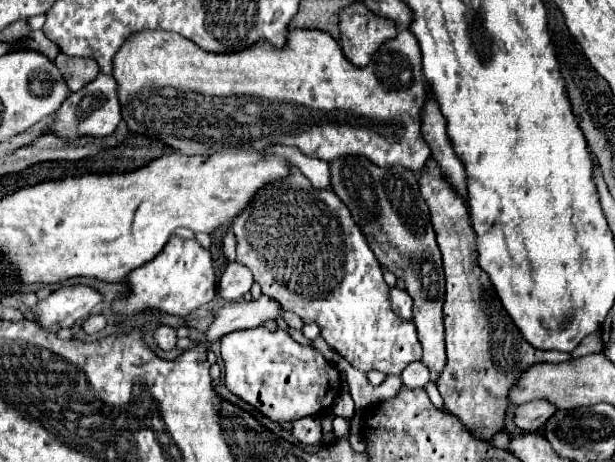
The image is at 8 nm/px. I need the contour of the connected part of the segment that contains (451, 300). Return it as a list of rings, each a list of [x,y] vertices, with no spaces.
[[[433,159],[421,171],[421,193],[429,205],[437,243],[443,253],[447,295],[443,307],[447,365],[437,379],[445,409],[459,417],[463,427],[481,441],[491,441],[505,427],[509,391],[523,371],[537,363],[561,363],[571,353],[539,351],[531,347],[503,309],[487,273],[477,263],[477,235],[463,199],[443,179]]]

